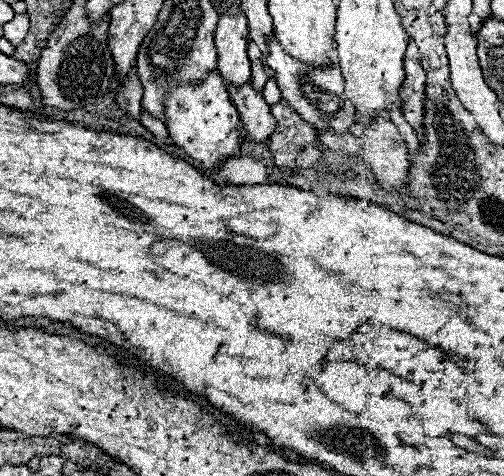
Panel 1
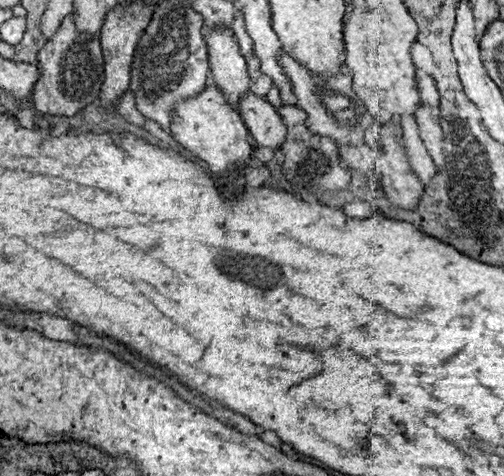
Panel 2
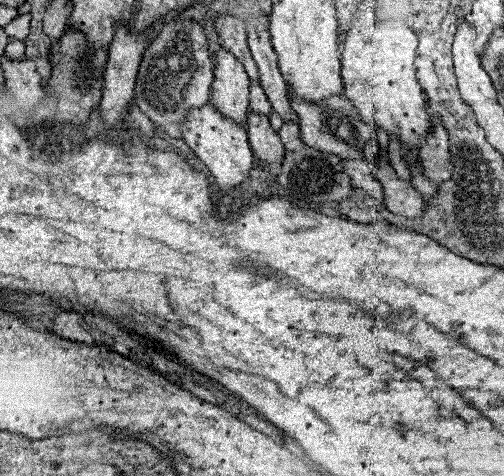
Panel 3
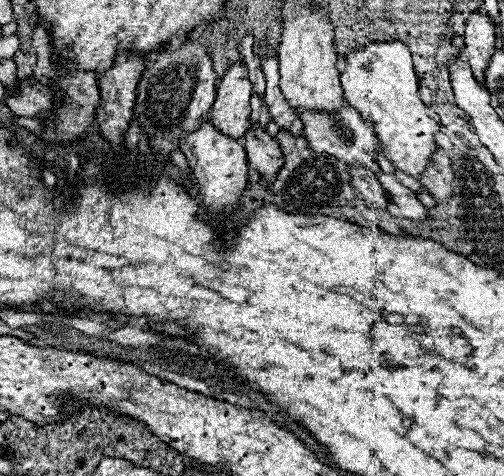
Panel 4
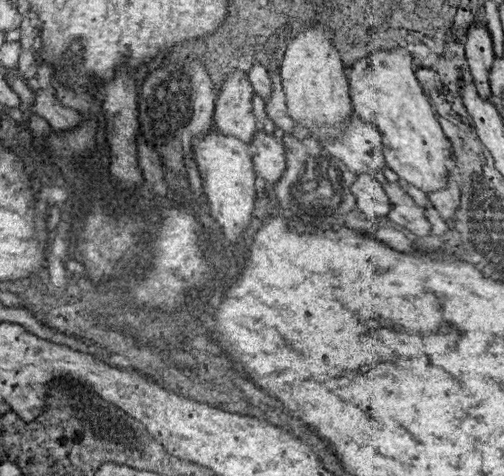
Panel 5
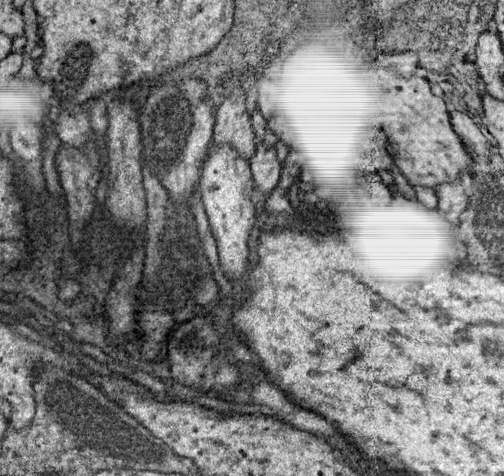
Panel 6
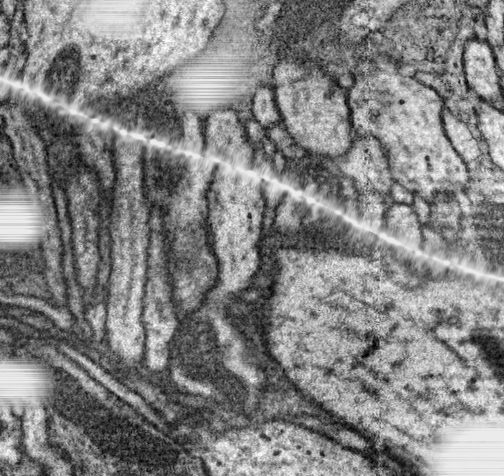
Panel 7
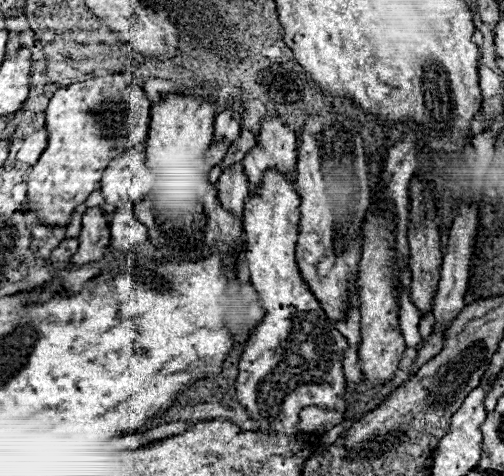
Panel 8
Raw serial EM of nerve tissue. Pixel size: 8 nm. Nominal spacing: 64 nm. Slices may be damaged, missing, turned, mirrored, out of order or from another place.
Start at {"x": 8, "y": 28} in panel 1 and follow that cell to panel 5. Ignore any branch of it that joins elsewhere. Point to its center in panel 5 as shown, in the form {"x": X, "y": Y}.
{"x": 9, "y": 55}

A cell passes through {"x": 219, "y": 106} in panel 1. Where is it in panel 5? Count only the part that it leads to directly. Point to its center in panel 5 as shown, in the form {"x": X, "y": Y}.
{"x": 226, "y": 164}

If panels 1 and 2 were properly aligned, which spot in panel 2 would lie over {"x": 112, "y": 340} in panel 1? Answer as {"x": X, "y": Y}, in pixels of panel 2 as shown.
{"x": 107, "y": 344}

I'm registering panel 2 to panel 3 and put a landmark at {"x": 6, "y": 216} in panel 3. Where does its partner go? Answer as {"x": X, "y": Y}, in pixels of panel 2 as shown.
{"x": 4, "y": 214}

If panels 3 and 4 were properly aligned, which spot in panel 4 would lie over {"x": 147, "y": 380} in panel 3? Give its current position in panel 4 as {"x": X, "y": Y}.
{"x": 149, "y": 380}

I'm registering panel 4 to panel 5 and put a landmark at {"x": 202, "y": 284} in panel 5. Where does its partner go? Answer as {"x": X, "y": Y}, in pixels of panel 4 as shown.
{"x": 195, "y": 276}

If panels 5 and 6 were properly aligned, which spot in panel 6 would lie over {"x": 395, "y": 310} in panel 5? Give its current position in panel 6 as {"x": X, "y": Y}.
{"x": 393, "y": 303}

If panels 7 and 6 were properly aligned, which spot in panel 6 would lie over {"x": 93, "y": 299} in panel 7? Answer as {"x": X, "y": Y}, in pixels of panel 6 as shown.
{"x": 87, "y": 297}

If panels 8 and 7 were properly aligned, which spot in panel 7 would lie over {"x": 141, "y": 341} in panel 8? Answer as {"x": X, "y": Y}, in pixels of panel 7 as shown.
{"x": 368, "y": 343}

